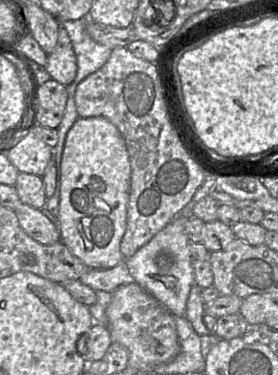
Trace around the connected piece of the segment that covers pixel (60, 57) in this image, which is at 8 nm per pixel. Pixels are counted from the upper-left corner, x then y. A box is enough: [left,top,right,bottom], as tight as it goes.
[45,24,77,86]

